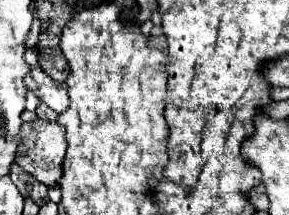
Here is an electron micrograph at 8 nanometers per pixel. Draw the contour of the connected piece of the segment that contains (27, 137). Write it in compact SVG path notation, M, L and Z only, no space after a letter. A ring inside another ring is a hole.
M26 122L26 124L22 124L16 164L22 166L32 176L36 176L36 180L40 180L46 186L58 186L60 164L62 164L64 152L66 152L64 126L60 126L56 122Z

